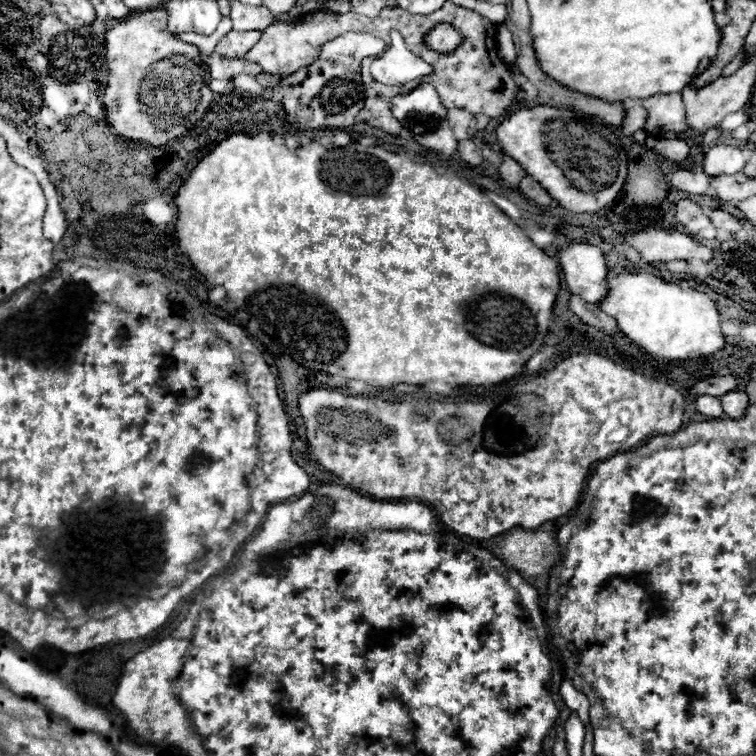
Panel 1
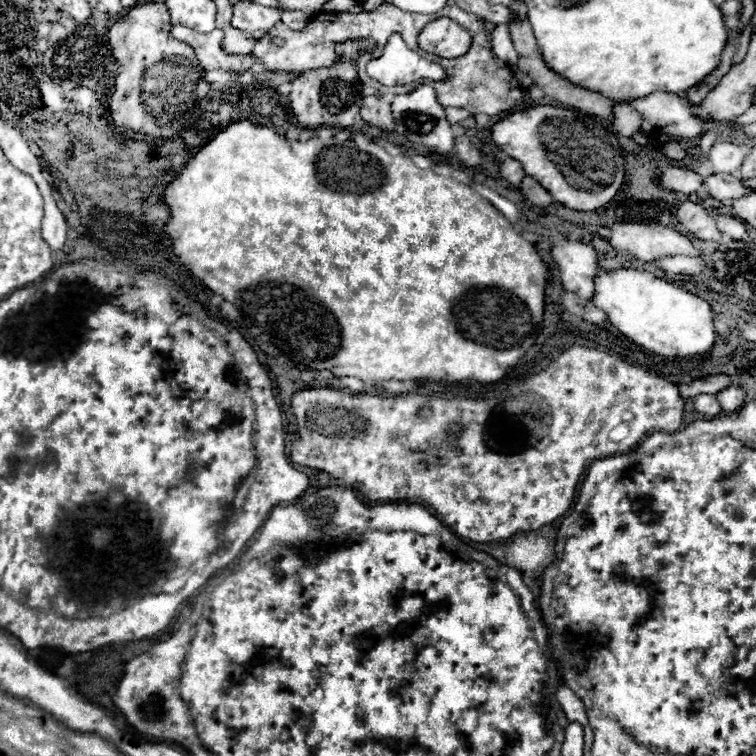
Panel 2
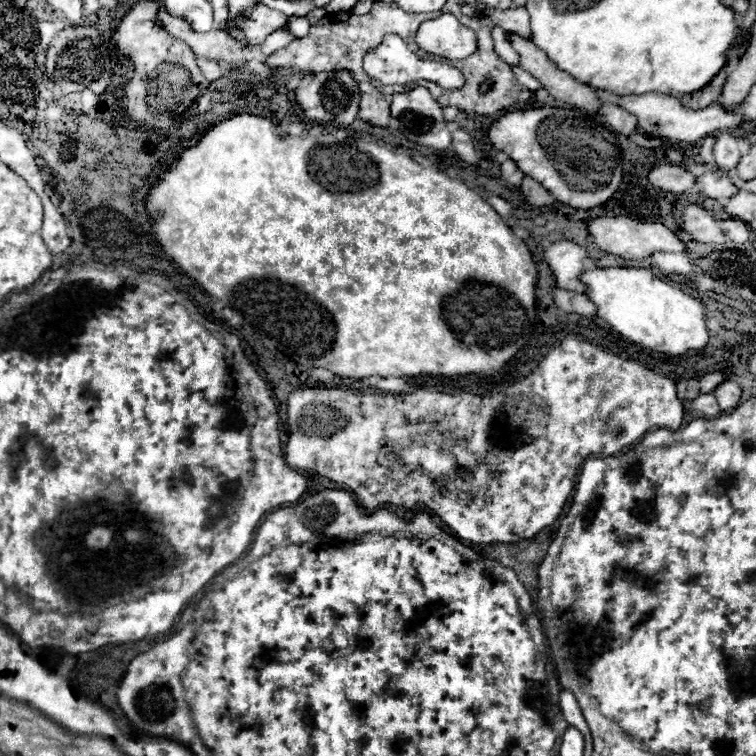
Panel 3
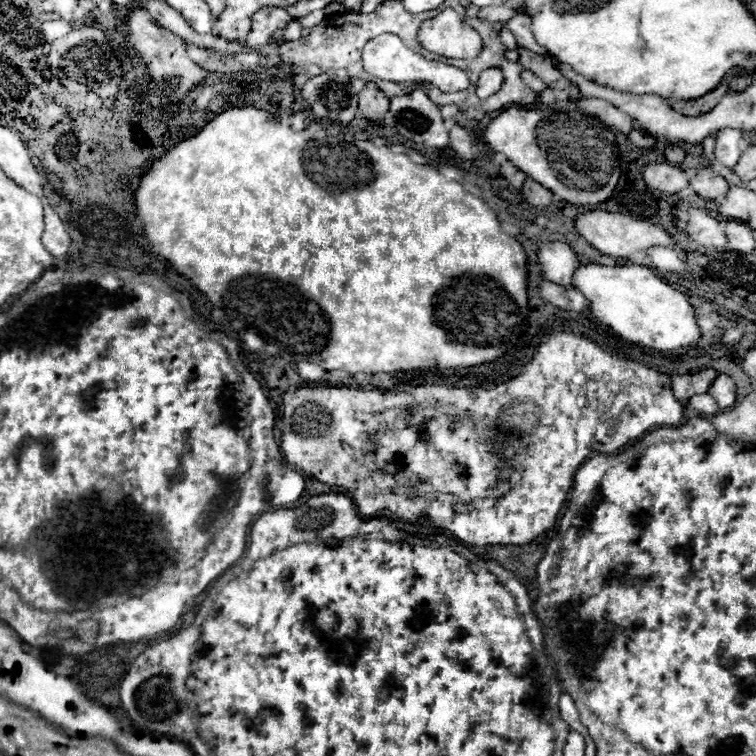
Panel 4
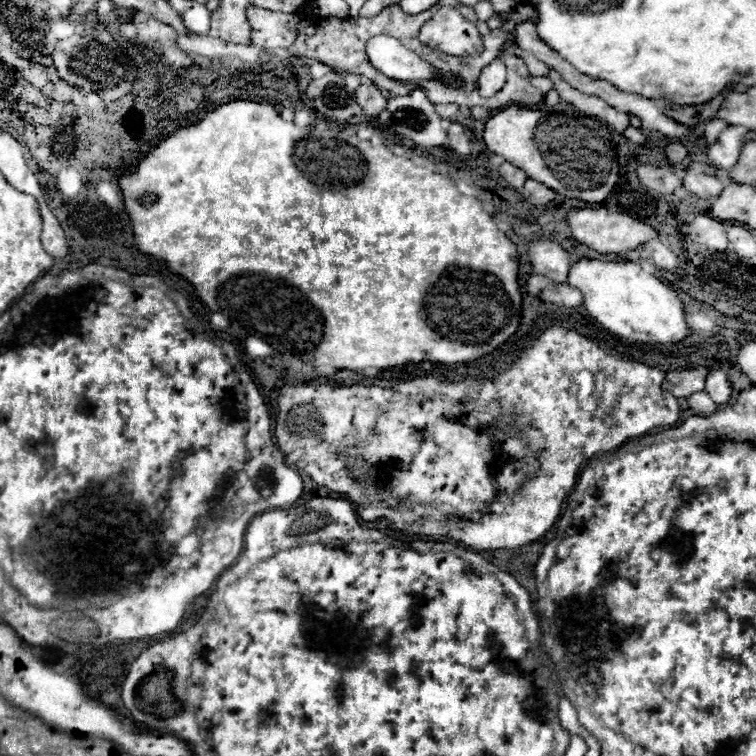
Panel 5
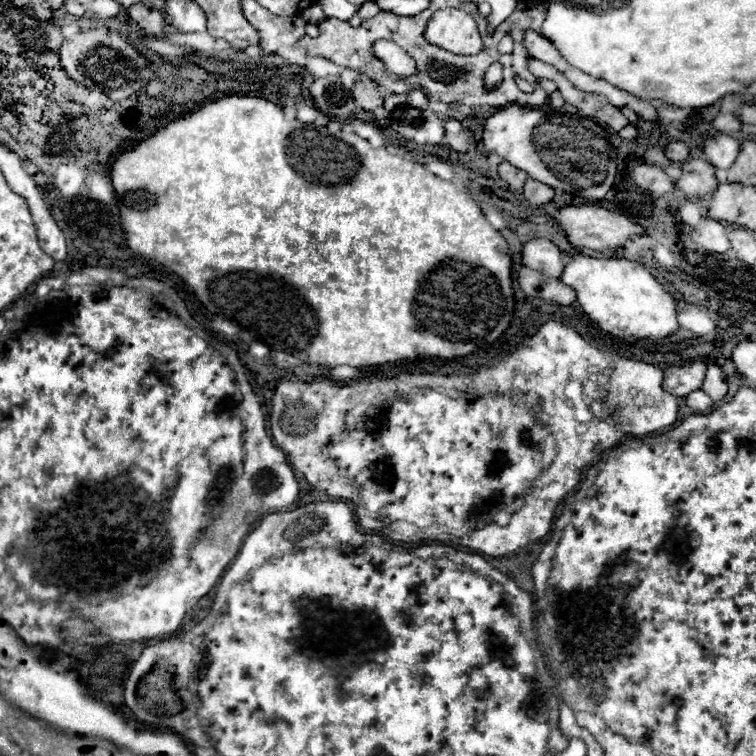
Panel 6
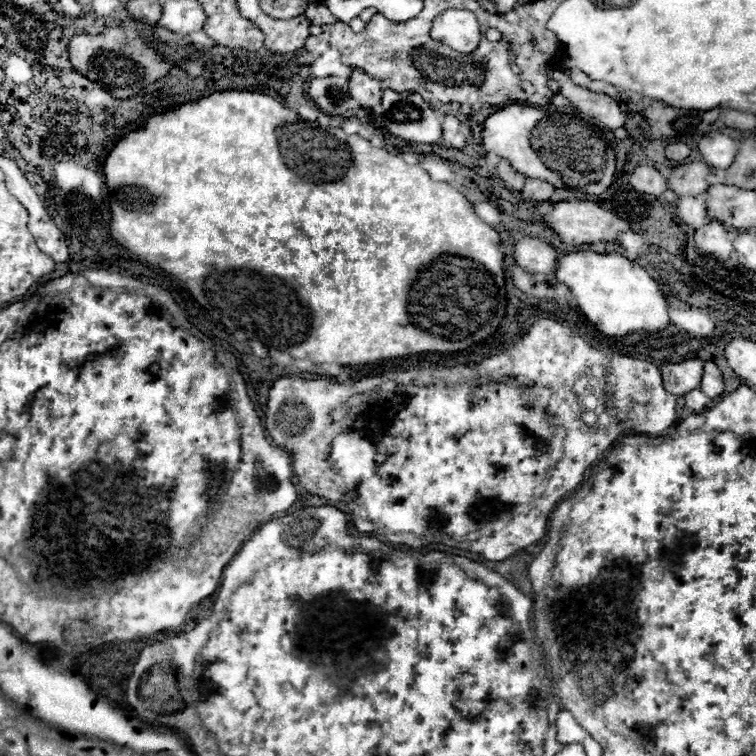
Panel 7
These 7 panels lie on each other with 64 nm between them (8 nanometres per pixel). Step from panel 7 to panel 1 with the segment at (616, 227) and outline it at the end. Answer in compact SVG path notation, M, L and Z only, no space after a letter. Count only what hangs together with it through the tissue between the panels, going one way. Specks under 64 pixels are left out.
M640 230L626 234L626 242L634 246L648 264L668 262L668 260L704 260L714 258L714 250L698 244L690 236L678 230Z

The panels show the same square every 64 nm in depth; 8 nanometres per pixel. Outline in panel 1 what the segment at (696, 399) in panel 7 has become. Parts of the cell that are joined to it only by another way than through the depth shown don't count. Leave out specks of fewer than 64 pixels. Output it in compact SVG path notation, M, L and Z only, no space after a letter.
M698 396L696 410L706 416L712 416L712 418L720 418L724 414L720 398L716 398L716 396Z

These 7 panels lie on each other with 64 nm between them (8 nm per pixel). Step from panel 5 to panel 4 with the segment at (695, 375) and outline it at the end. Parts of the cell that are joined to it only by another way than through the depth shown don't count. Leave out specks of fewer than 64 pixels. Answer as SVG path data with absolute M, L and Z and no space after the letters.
M702 370L698 374L686 374L686 376L672 376L672 388L674 388L674 396L678 400L688 400L694 394L702 394L708 392L712 382L718 378L716 370Z

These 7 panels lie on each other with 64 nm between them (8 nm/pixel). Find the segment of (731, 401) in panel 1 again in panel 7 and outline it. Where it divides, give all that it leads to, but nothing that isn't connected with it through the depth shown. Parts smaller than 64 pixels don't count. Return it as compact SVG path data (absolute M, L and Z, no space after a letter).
M704 362L704 374L702 374L700 390L710 394L710 398L718 398L724 392L724 378L722 378L720 368L714 362Z

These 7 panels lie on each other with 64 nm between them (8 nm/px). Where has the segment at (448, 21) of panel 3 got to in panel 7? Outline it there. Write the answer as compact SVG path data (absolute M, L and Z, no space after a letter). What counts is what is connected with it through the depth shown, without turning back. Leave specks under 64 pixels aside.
M446 10L434 18L430 36L452 50L468 54L480 44L480 26L470 10Z

